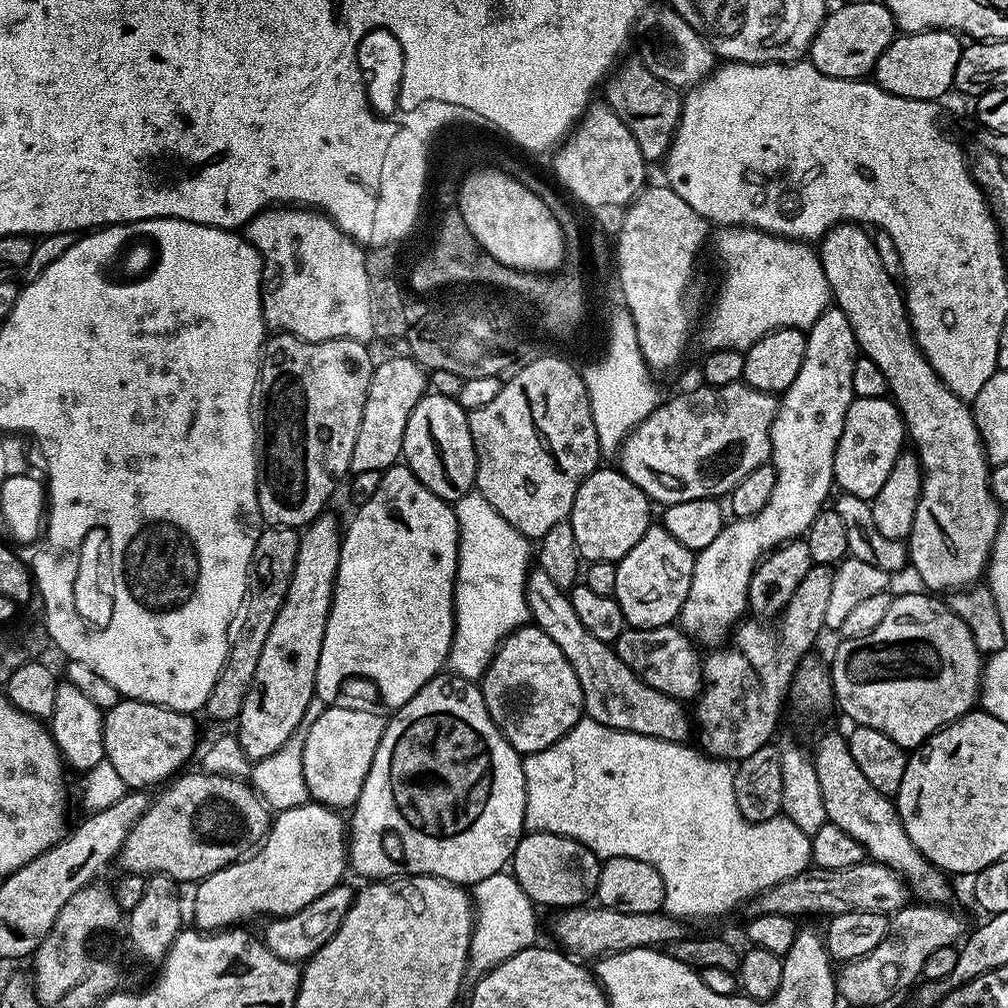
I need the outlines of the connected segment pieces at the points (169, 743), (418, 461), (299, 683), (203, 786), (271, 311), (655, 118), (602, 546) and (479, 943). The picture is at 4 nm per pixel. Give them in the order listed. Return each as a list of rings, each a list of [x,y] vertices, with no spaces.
[[[122,698],[104,712],[104,755],[129,789],[151,789],[151,784],[175,777],[195,754],[196,719],[160,704]]]
[[[426,394],[410,410],[404,435],[403,463],[438,498],[455,502],[473,491],[476,482],[476,451],[470,438],[468,412],[451,396]]]
[[[328,515],[317,516],[300,532],[298,558],[294,562],[294,574],[290,578],[288,593],[284,604],[274,618],[274,626],[270,626],[266,646],[262,646],[262,658],[258,658],[258,670],[254,674],[252,689],[246,694],[246,702],[238,717],[238,725],[240,724],[238,737],[241,748],[247,759],[252,762],[270,758],[270,754],[286,746],[286,738],[294,734],[298,722],[302,722],[302,714],[306,714],[306,706],[310,706],[310,702],[316,695],[318,658],[322,654],[322,638],[326,634],[326,622],[332,605],[342,539],[342,524]]]
[[[203,770],[187,772],[177,775],[167,785],[169,788],[157,800],[155,797],[149,803],[144,816],[138,818],[138,822],[130,830],[118,857],[118,864],[124,867],[125,873],[160,873],[169,876],[175,882],[182,880],[199,882],[249,855],[267,836],[270,827],[270,809],[247,779]]]
[[[273,206],[259,212],[246,225],[246,238],[260,252],[264,264],[260,301],[264,304],[264,322],[269,329],[289,332],[300,340],[358,340],[373,339],[373,323],[367,318],[352,320],[368,306],[368,282],[364,265],[365,249],[347,236],[329,216],[307,206]]]
[[[626,60],[607,77],[606,102],[615,110],[618,118],[622,118],[626,130],[634,134],[638,150],[642,150],[645,161],[663,161],[668,155],[676,127],[680,125],[681,93],[677,89],[668,87],[663,80],[659,80],[648,69],[647,63],[640,61],[639,64],[636,60]]]
[[[601,466],[591,472],[578,486],[578,494],[574,494],[570,523],[574,530],[574,542],[581,557],[588,562],[620,561],[630,550],[634,550],[634,546],[638,546],[653,523],[653,505],[648,495],[634,486],[634,482],[630,482],[630,478],[626,478],[623,472],[612,468]]]
[[[508,870],[490,874],[490,878],[482,878],[482,882],[471,885],[470,895],[474,909],[474,923],[466,976],[469,981],[475,982],[481,980],[486,973],[497,968],[502,962],[506,962],[506,958],[514,958],[514,954],[537,943],[538,908],[532,903],[526,890],[518,886],[516,877]]]

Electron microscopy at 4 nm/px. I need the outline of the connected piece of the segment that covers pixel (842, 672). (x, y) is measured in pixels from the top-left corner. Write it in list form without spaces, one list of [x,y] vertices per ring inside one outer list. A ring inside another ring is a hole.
[[[923,591],[920,592],[908,592],[905,596],[897,595],[893,599],[890,610],[886,610],[886,618],[882,618],[882,622],[878,622],[875,630],[870,630],[870,634],[865,634],[862,638],[841,639],[840,645],[836,648],[836,653],[832,656],[832,664],[830,660],[830,679],[835,703],[837,705],[840,703],[841,710],[853,720],[851,723],[862,728],[882,730],[882,734],[886,734],[886,738],[894,738],[894,742],[898,742],[898,746],[902,746],[905,750],[919,748],[939,728],[945,728],[947,724],[953,724],[960,716],[973,711],[977,707],[980,695],[982,654],[978,650],[966,622],[962,622],[962,618],[958,618],[958,614],[954,614],[943,599],[932,594],[925,594]]]

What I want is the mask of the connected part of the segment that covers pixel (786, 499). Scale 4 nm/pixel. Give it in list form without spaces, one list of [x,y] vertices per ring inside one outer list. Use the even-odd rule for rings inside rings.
[[[835,306],[825,307],[823,314],[810,326],[807,333],[808,345],[802,366],[794,382],[782,393],[778,400],[776,417],[772,423],[772,454],[770,463],[776,471],[774,488],[766,506],[753,516],[733,519],[725,523],[723,530],[701,552],[695,553],[694,578],[690,578],[690,594],[686,594],[686,602],[678,617],[679,627],[683,628],[693,641],[701,645],[720,646],[733,635],[734,629],[745,619],[749,611],[748,591],[750,578],[756,565],[765,555],[781,544],[803,537],[807,533],[810,522],[814,522],[821,508],[825,507],[828,491],[834,488],[834,454],[836,443],[842,434],[842,426],[846,418],[846,410],[852,405],[852,361],[857,359],[858,349],[854,330],[850,330],[850,322],[846,314]]]

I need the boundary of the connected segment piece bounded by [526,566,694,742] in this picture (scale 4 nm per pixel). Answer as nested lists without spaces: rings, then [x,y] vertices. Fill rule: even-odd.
[[[538,566],[533,567],[528,573],[526,602],[531,623],[542,629],[550,638],[554,638],[558,650],[562,650],[562,654],[566,654],[566,662],[570,662],[570,666],[574,666],[574,674],[578,674],[578,686],[582,686],[582,698],[587,719],[602,722],[602,726],[610,726],[623,732],[633,732],[659,740],[684,742],[689,739],[688,735],[693,735],[694,724],[690,719],[689,709],[687,712],[684,709],[687,707],[681,701],[662,694],[662,690],[654,690],[654,686],[650,686],[645,680],[636,676],[630,670],[630,666],[626,666],[626,662],[622,662],[622,658],[618,658],[613,645],[594,638],[594,634],[590,634],[590,630],[586,630],[586,626],[582,626],[578,613],[574,611],[574,606],[570,602],[568,592],[557,586]]]

